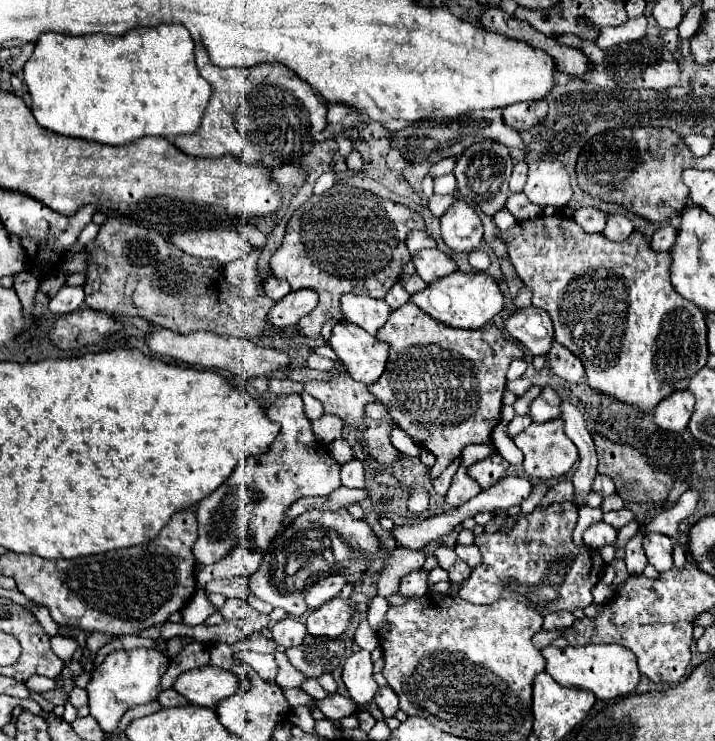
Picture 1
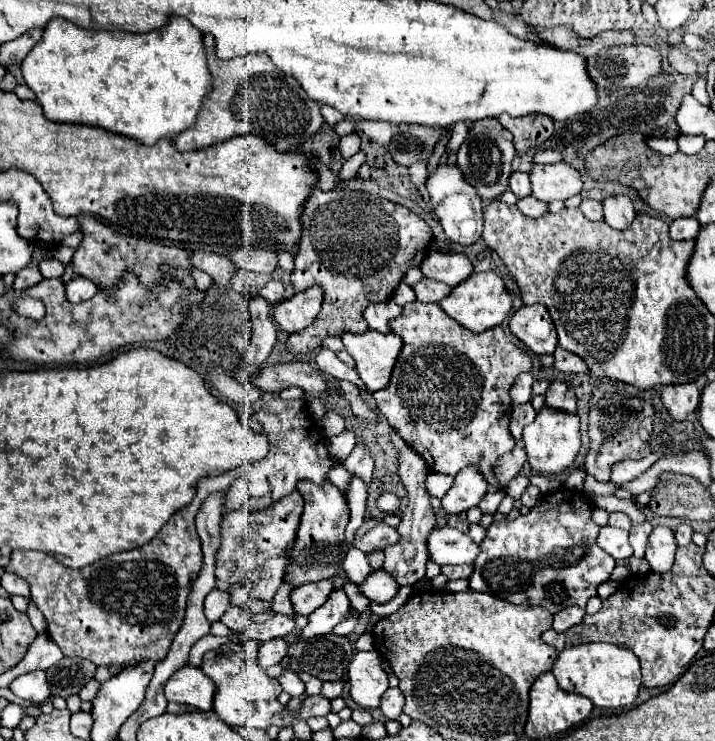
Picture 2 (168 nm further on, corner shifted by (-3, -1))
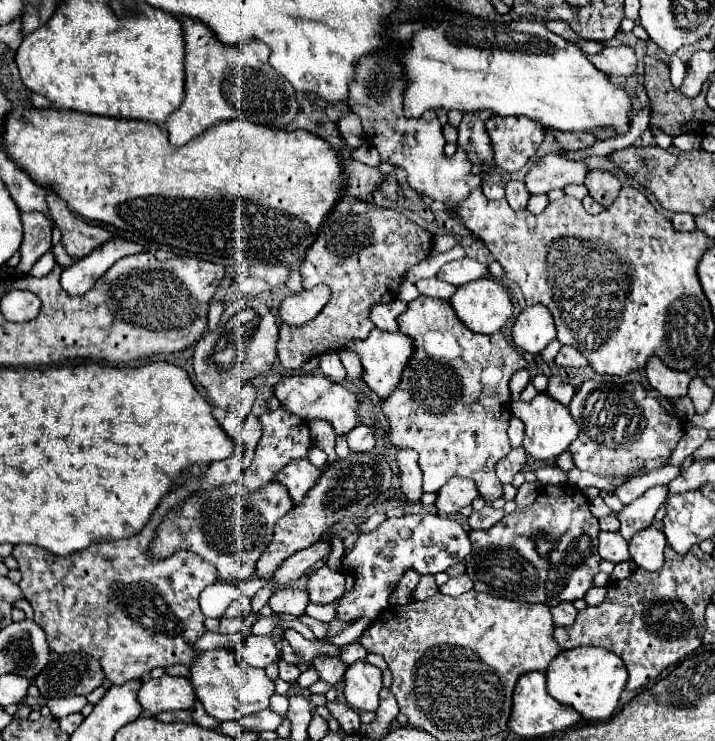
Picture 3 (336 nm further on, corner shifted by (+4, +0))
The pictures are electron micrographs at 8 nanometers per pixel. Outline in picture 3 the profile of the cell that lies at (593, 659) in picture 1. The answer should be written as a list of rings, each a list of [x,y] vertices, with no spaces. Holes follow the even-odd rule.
[[[583,646],[559,652],[545,674],[547,692],[563,706],[577,710],[585,720],[593,722],[605,722],[613,716],[627,682],[627,668],[623,666],[621,658],[599,646]]]

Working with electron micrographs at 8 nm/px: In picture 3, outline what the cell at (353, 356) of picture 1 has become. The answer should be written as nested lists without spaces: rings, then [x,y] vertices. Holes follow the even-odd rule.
[[[377,328],[371,330],[371,334],[365,340],[349,342],[347,348],[359,354],[361,364],[363,364],[363,380],[379,398],[387,398],[397,388],[397,384],[401,382],[401,374],[407,368],[413,352],[415,352],[413,340],[409,336],[405,336],[401,332],[383,332]]]

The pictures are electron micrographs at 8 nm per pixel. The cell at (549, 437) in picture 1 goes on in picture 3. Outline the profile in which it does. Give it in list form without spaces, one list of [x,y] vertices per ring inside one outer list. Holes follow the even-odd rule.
[[[537,394],[531,402],[523,402],[523,400],[513,400],[511,402],[511,414],[517,416],[523,424],[525,424],[525,438],[523,438],[523,448],[527,450],[527,454],[535,460],[553,460],[557,458],[561,452],[565,452],[569,448],[569,444],[577,438],[579,434],[579,426],[575,424],[575,420],[571,418],[569,410],[553,400],[547,394]]]

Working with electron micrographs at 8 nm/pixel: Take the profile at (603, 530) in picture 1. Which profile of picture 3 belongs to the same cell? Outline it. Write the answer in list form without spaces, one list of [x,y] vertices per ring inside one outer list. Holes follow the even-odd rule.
[[[599,532],[599,556],[613,564],[629,560],[627,540],[619,532]]]

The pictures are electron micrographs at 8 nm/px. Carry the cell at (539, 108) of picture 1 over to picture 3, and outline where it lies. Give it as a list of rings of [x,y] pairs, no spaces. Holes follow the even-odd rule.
[[[493,116],[485,120],[495,164],[505,172],[519,172],[543,142],[545,128],[529,118]]]

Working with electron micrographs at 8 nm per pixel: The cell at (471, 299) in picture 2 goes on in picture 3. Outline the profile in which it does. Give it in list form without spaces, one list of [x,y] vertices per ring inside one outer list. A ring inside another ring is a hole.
[[[493,278],[463,284],[449,302],[459,320],[477,334],[499,332],[513,314],[509,292]]]

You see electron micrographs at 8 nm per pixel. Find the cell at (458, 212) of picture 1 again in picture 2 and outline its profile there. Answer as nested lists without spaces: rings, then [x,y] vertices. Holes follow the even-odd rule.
[[[438,167],[436,173],[428,179],[428,193],[448,241],[460,245],[474,245],[482,235],[482,199],[478,199],[474,187],[470,187],[462,179],[458,167]]]

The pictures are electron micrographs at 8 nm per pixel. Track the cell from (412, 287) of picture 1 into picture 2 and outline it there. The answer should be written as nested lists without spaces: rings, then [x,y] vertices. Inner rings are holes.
[[[422,279],[418,281],[416,285],[412,285],[414,293],[416,293],[416,299],[422,301],[422,303],[438,303],[440,299],[444,299],[452,289],[446,287],[444,283],[438,283],[438,281],[430,281],[430,279]]]

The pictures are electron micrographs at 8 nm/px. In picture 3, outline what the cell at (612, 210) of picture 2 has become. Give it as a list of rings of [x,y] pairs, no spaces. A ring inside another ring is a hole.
[[[589,170],[585,178],[585,186],[589,188],[591,198],[603,202],[603,206],[607,208],[615,200],[615,194],[619,194],[621,182],[617,180],[617,176],[613,176],[607,170]]]

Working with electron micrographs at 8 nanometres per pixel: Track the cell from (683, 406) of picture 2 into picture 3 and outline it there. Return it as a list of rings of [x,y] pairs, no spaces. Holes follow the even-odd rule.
[[[657,356],[651,358],[651,362],[645,364],[645,374],[649,384],[667,398],[681,398],[687,394],[687,386],[691,382],[691,378],[685,372],[679,370],[671,370],[669,366],[663,364],[663,360],[659,360]]]

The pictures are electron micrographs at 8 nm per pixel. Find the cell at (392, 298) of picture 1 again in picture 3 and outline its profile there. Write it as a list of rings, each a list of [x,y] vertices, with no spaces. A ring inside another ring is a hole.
[[[403,280],[403,282],[401,282],[401,288],[399,288],[399,298],[401,298],[403,302],[411,302],[411,300],[419,298],[419,290],[417,290],[417,286],[411,284],[409,280]]]

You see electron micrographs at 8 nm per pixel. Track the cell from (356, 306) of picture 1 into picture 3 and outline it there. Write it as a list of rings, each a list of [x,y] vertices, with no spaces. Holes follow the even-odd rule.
[[[395,300],[395,302],[389,302],[389,304],[379,304],[379,306],[371,308],[371,320],[379,330],[397,332],[399,330],[397,316],[405,310],[407,310],[407,304],[403,300]]]

